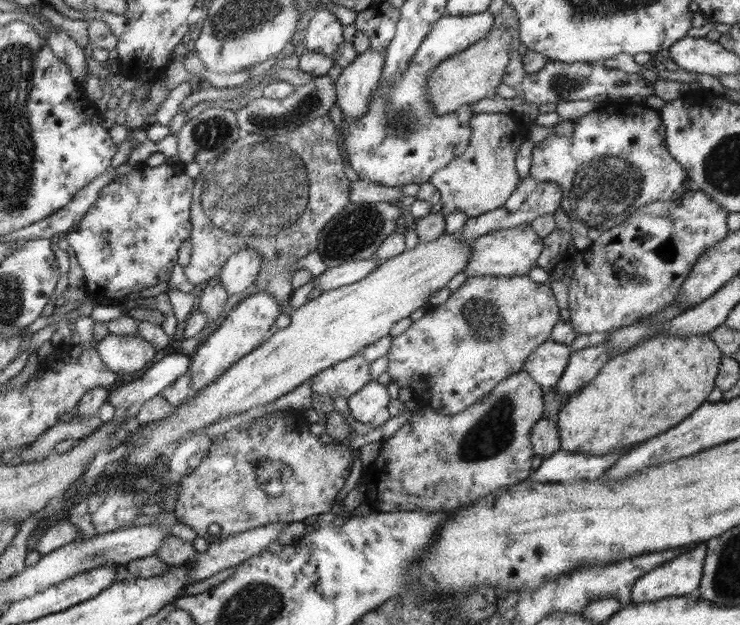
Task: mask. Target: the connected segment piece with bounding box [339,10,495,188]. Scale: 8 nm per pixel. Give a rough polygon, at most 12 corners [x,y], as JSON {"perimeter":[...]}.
{"perimeter":[[442,15],[366,114],[342,120],[358,177],[428,183],[466,153],[474,112],[434,114],[427,78],[495,17]]}

